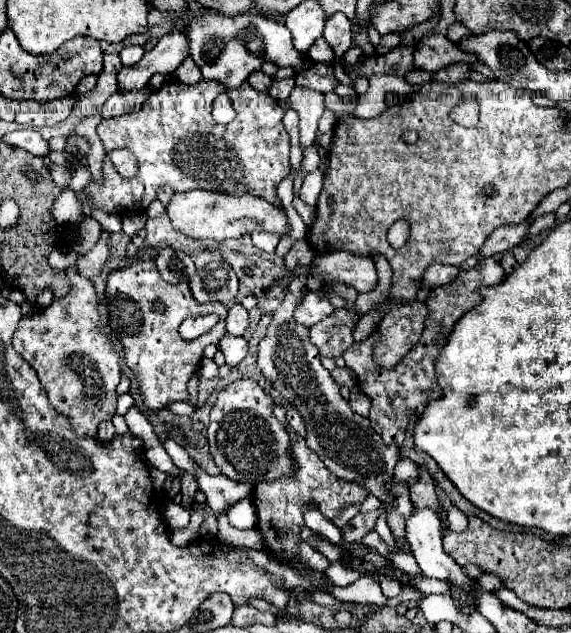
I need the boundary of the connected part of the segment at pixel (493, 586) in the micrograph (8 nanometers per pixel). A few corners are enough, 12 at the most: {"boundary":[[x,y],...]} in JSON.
{"boundary":[[482,574],[478,578],[484,590],[496,592],[502,588],[500,578],[494,574]]}

